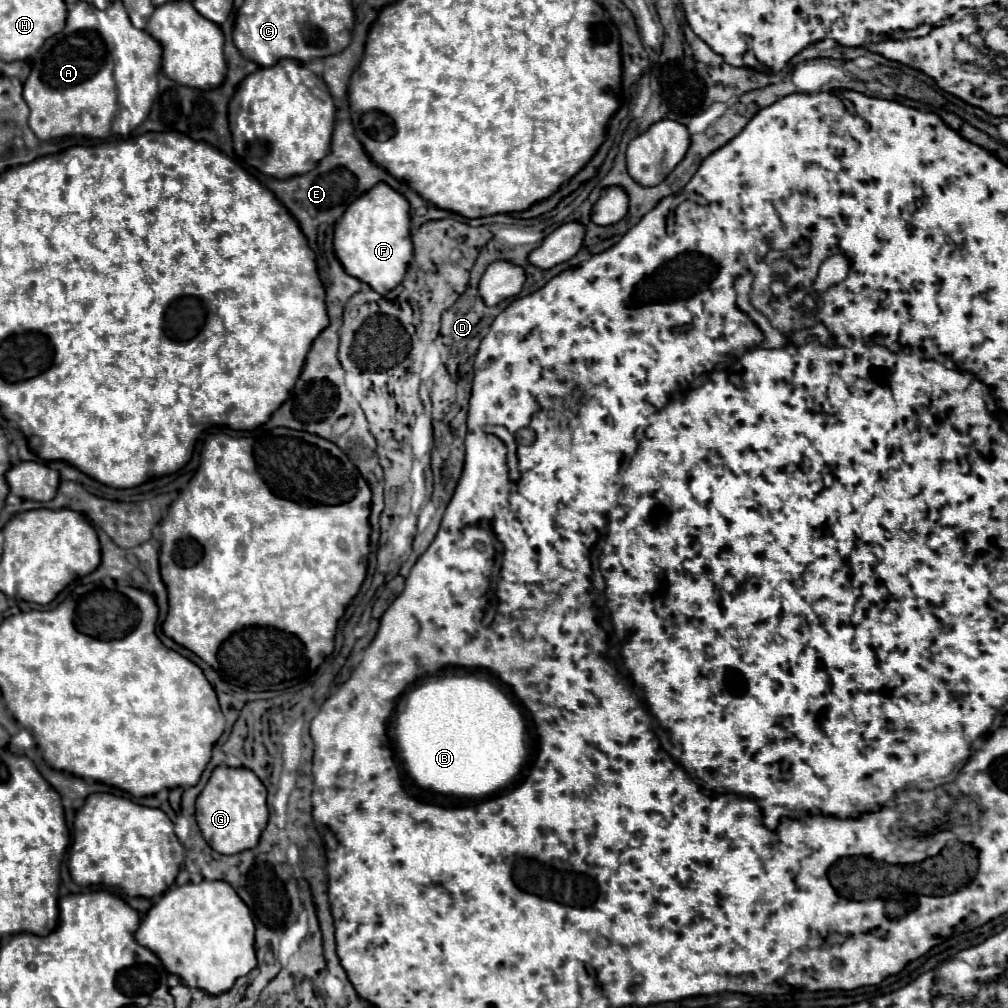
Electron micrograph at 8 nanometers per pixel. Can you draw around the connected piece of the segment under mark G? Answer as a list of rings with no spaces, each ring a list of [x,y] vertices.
[[[214,768],[208,784],[196,800],[196,822],[204,840],[220,854],[238,854],[254,848],[268,824],[266,788],[248,768]]]

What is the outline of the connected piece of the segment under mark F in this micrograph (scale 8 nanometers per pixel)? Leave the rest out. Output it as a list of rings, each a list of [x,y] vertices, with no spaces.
[[[376,184],[376,188],[370,188],[364,196],[356,198],[334,226],[334,252],[344,270],[378,294],[388,294],[396,288],[412,260],[414,250],[408,210],[410,204],[402,194],[392,190],[388,184]]]

